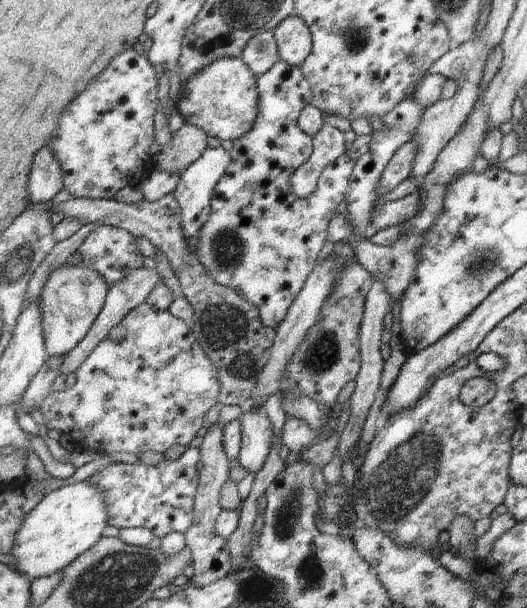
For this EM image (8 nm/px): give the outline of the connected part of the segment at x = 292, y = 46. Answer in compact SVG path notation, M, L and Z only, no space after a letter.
M298 16L288 17L275 30L282 61L301 67L313 51L313 36L308 24Z

